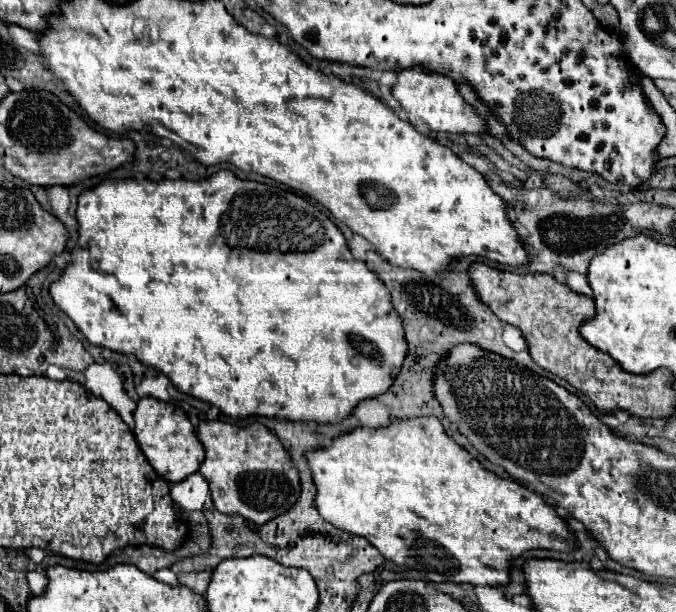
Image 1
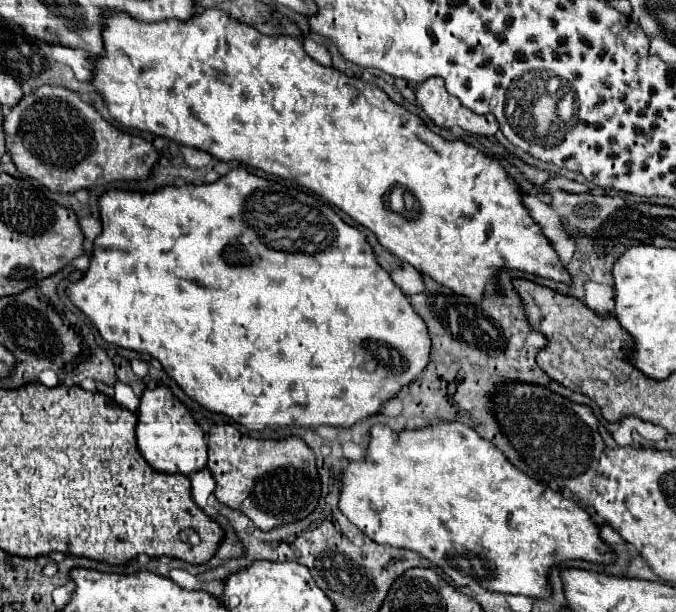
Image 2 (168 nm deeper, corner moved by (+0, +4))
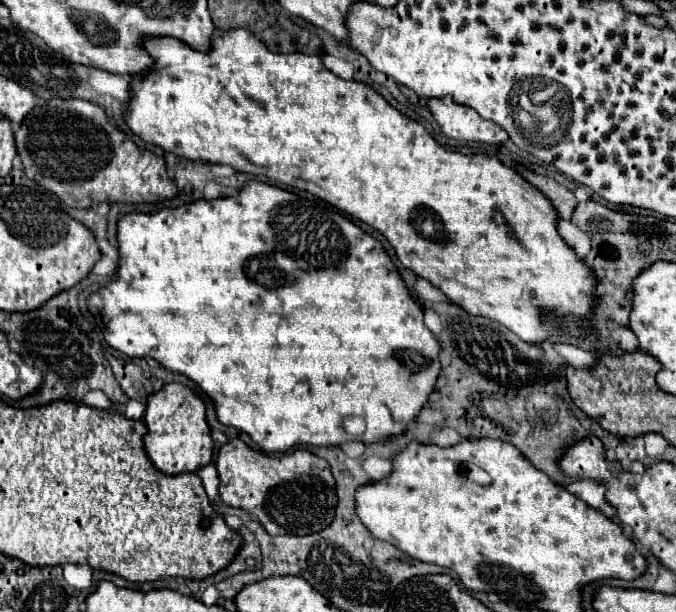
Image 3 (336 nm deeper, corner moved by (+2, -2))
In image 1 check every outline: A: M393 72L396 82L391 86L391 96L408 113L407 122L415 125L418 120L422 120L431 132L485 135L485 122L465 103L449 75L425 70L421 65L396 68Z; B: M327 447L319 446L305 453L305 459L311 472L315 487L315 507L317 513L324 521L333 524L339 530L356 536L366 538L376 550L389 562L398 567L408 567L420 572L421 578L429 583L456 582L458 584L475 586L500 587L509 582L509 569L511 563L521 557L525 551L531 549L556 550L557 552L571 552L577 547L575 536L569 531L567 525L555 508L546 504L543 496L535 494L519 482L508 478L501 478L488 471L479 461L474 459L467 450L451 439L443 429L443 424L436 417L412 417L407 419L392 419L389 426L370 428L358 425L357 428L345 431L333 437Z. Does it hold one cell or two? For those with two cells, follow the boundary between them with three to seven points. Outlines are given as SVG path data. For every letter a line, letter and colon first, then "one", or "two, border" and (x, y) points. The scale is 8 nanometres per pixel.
A: one
B: one

